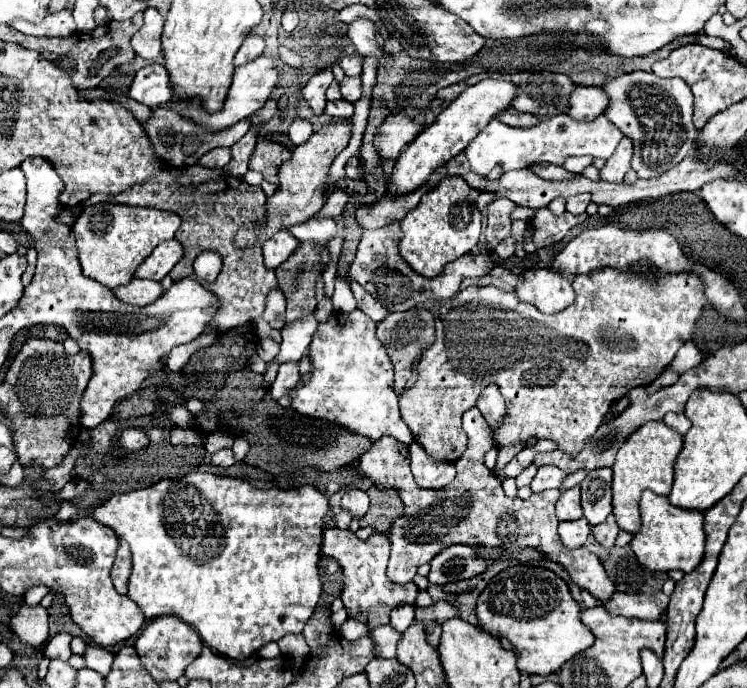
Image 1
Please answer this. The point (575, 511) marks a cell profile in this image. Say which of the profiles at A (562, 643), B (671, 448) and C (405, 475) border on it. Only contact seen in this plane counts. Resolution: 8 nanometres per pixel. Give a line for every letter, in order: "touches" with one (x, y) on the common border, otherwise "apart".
A: apart
B: apart
C: touches (555, 507)

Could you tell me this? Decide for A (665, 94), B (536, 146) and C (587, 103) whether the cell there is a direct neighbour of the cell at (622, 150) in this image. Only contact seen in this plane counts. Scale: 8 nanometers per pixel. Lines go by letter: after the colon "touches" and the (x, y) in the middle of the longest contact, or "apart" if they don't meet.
A: touches (633, 148)
B: touches (616, 148)
C: apart

